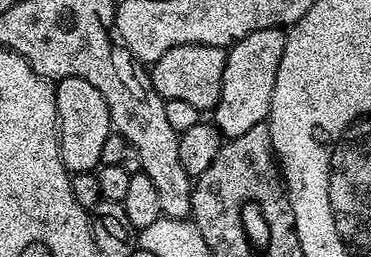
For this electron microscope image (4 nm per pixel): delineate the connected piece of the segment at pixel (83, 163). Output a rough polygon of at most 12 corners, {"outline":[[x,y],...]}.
{"outline":[[55,83],[60,155],[70,172],[100,166],[114,131],[102,92]]}

